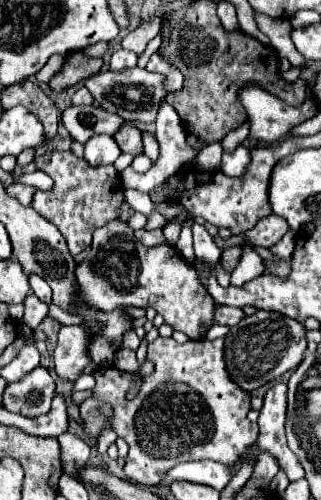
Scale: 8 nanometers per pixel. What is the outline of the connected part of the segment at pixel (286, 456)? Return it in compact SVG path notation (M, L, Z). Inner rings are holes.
M275 383L267 395L263 409L259 411L259 451L269 451L279 459L279 465L287 471L289 481L299 481L305 477L299 459L287 445L285 435L285 413L287 413L287 385Z

